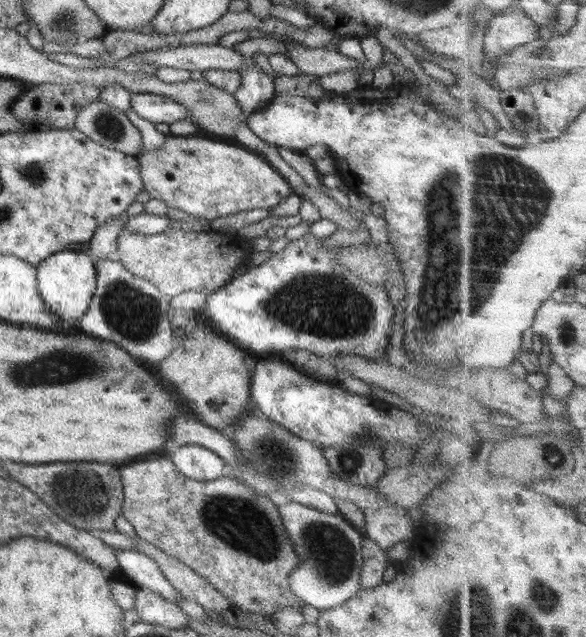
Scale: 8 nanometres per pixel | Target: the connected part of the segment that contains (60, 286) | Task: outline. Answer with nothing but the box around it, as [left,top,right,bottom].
[35,248,96,324]

